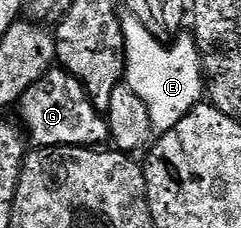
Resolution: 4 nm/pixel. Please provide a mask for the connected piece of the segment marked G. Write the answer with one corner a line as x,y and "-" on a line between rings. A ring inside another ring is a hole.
65,70
47,72
31,84
18,101
19,108
19,123
27,139
31,143
33,140
40,148
95,148
109,143
105,113
96,108
80,80

